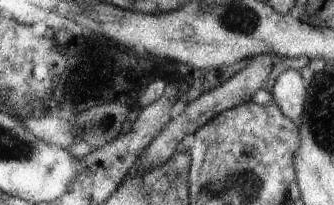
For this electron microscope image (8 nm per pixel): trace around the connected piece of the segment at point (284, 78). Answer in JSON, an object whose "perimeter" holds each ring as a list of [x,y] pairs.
{"perimeter":[[[287,69],[273,80],[270,94],[279,112],[290,121],[299,124],[305,106],[307,89],[308,83],[301,77],[299,71]]]}

